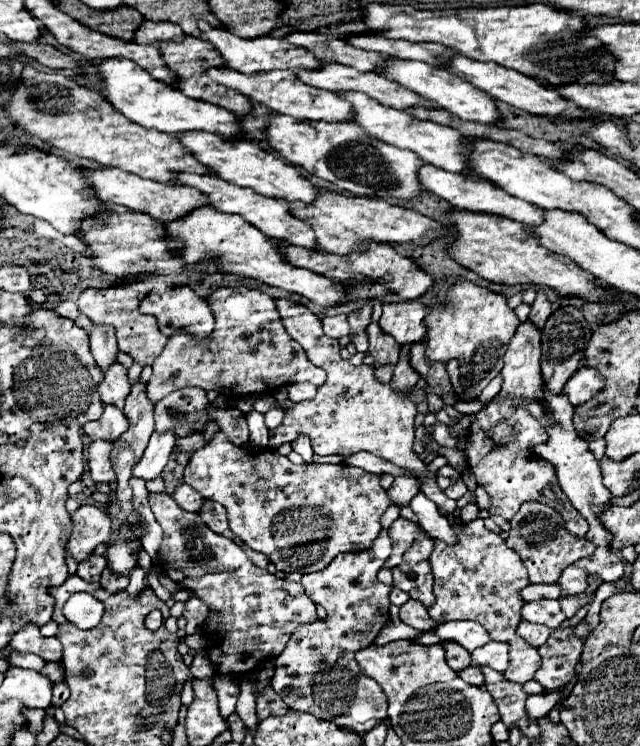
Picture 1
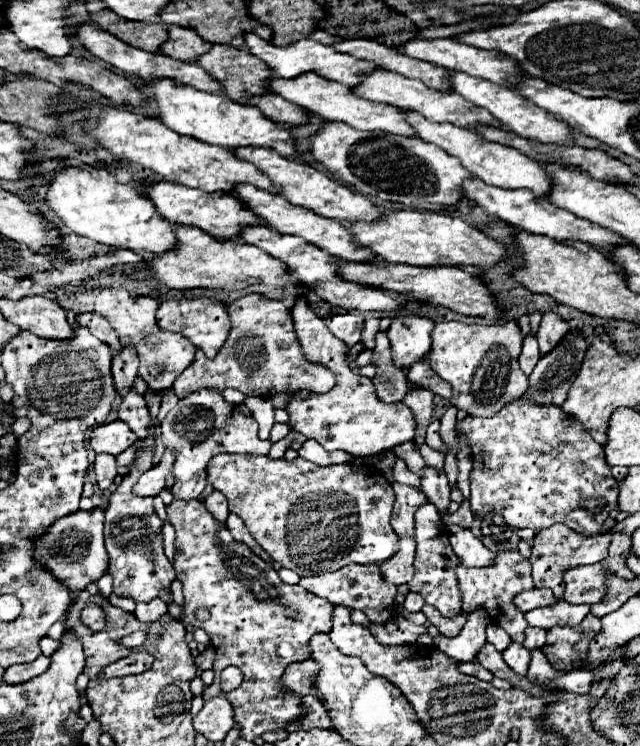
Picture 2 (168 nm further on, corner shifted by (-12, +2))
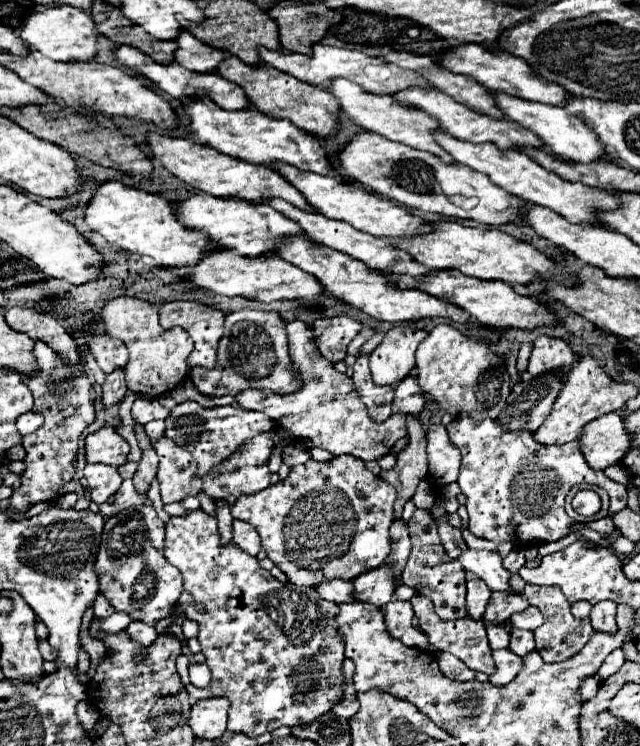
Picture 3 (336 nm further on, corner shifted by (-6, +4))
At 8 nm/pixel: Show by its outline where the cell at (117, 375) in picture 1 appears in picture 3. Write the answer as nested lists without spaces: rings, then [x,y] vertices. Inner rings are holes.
[[[136,424],[134,426],[134,432],[136,432],[136,438],[138,438],[138,444],[142,448],[142,460],[138,464],[138,470],[134,474],[134,484],[136,484],[136,490],[138,494],[148,494],[150,490],[150,484],[152,480],[156,478],[158,474],[158,454],[154,452],[146,432],[144,432],[144,426]]]

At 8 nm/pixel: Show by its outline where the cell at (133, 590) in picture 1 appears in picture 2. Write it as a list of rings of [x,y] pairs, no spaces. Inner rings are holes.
[[[150,600],[150,602],[138,602],[136,604],[136,610],[134,610],[134,616],[140,620],[140,622],[154,622],[158,620],[162,614],[166,612],[166,604],[162,600]]]

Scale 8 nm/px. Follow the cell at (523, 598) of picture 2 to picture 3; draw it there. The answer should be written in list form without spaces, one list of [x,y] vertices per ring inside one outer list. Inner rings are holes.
[[[492,592],[482,620],[492,622],[492,624],[504,624],[510,620],[512,614],[526,610],[526,606],[528,604],[526,604],[526,598],[522,594],[504,596],[504,592]]]

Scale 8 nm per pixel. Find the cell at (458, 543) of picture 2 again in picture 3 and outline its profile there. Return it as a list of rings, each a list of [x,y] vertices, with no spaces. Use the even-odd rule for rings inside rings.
[[[466,550],[458,560],[464,570],[474,572],[478,578],[482,578],[490,586],[490,590],[518,594],[510,586],[510,572],[502,566],[502,558],[498,552]]]

